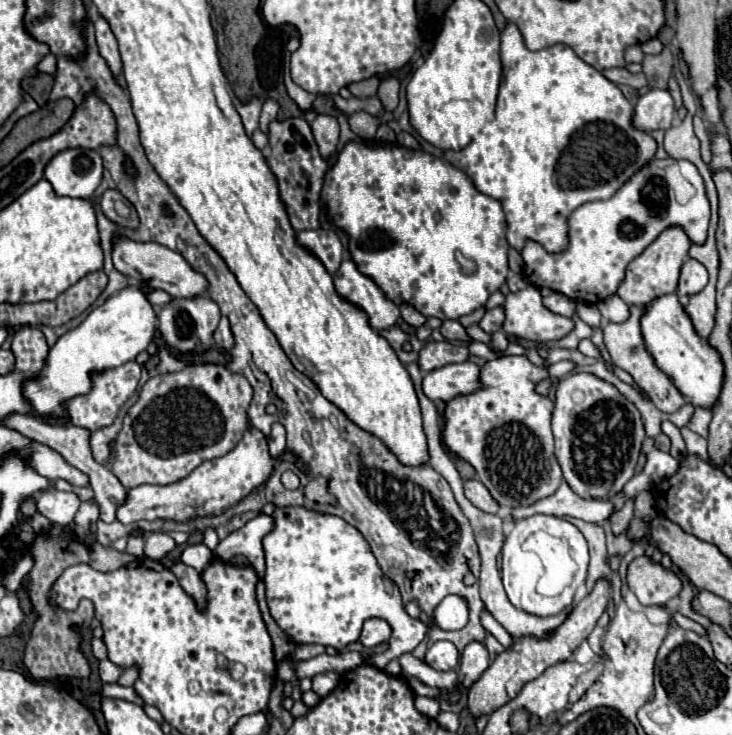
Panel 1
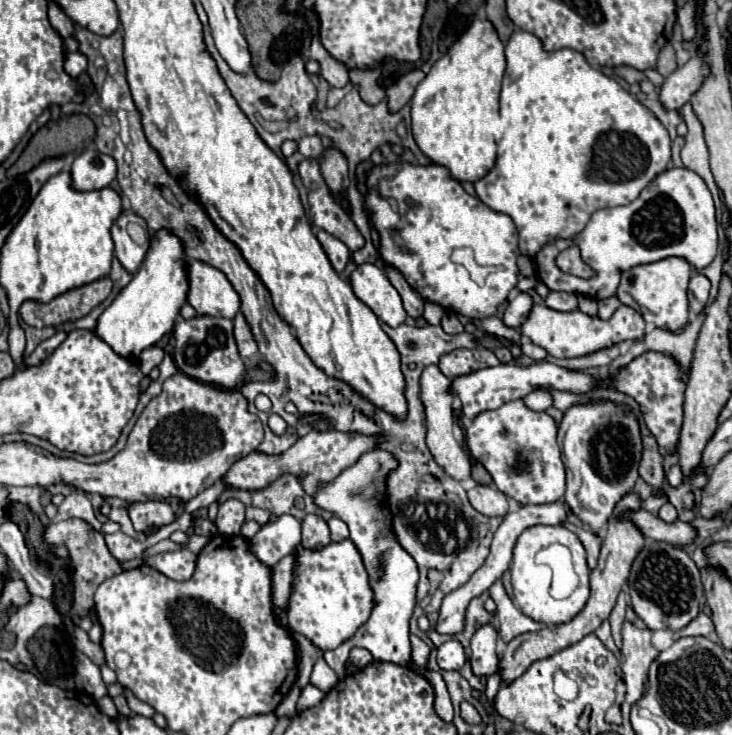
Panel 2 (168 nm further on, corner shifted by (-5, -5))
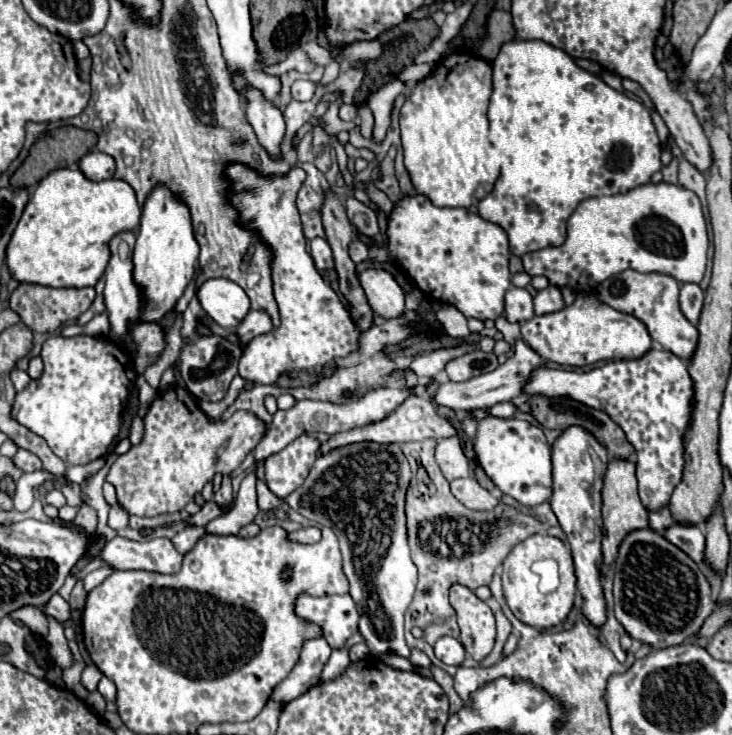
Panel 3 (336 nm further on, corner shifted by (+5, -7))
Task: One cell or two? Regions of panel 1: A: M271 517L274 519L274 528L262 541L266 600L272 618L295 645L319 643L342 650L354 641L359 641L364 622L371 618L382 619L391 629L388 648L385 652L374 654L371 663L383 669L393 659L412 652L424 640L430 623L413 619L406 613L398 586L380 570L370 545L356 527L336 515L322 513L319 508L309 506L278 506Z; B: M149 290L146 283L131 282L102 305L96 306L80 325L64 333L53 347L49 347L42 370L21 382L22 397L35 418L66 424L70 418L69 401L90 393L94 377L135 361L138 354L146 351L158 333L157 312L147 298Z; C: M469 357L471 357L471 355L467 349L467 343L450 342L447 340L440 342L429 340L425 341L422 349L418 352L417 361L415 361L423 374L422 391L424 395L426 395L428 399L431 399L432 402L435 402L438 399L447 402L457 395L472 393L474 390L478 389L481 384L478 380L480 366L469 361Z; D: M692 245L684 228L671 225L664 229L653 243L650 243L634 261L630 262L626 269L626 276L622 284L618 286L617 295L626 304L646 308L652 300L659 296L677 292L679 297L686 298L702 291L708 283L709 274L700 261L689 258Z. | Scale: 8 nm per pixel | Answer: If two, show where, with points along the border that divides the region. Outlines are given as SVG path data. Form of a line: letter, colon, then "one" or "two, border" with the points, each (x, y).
A: one
B: one
C: two, border (468, 360), (444, 364), (423, 374)
D: two, border (688, 257), (680, 267), (676, 285), (677, 291)

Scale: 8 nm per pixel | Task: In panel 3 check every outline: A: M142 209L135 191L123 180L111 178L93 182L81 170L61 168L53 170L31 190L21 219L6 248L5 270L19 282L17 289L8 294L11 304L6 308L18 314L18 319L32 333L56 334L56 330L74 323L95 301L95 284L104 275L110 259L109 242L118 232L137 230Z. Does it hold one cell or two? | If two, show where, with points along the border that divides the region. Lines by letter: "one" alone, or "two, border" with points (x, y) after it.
A: two, border (19, 284), (37, 283), (49, 287), (93, 287)

